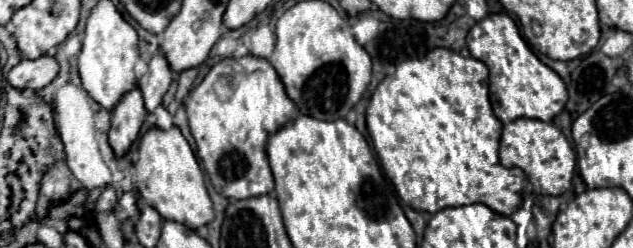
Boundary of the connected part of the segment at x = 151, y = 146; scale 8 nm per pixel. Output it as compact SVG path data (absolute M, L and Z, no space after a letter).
M177 126L169 130L149 128L139 140L139 160L135 164L135 178L141 198L153 206L165 220L187 224L187 228L199 228L213 220L213 204L205 188L203 170Z

